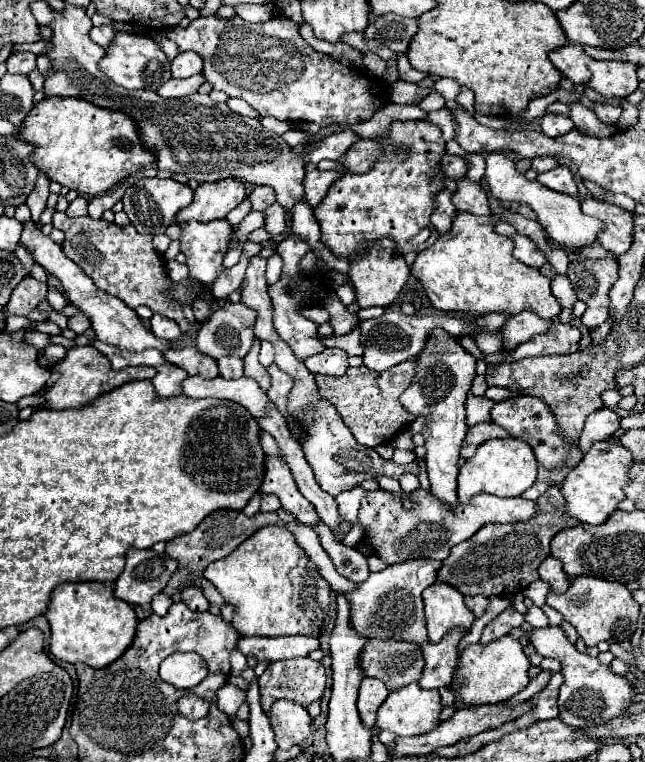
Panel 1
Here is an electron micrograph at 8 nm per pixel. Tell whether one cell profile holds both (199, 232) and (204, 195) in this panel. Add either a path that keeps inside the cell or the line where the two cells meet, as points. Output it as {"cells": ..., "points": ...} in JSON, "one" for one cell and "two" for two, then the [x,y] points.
{"cells":"two","points":[[177,223],[186,223],[187,221],[207,222],[213,221],[213,219],[226,218]]}

